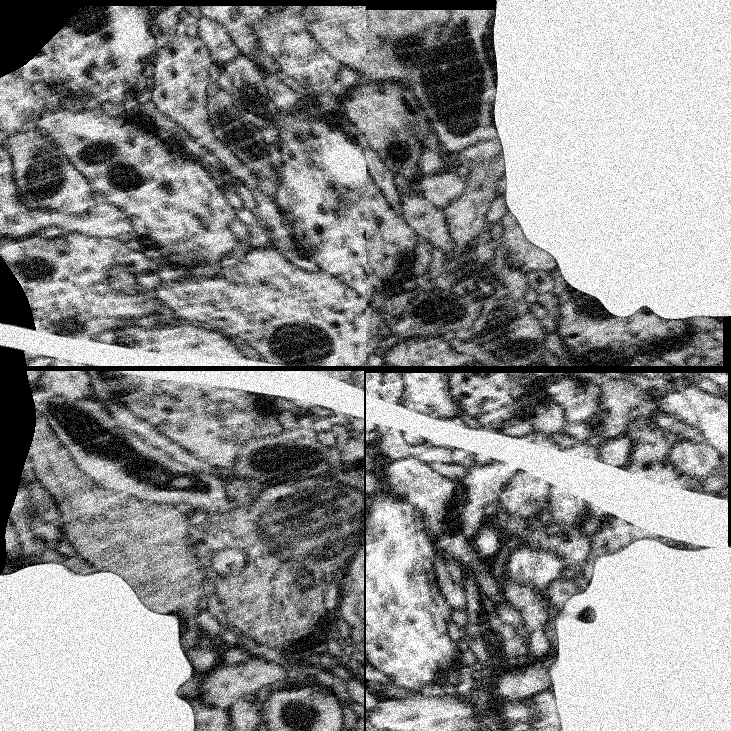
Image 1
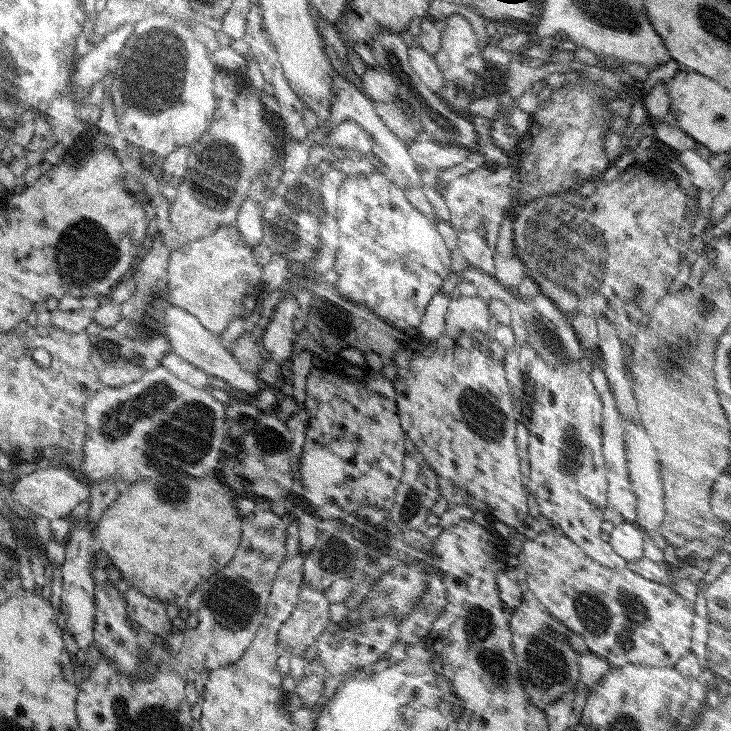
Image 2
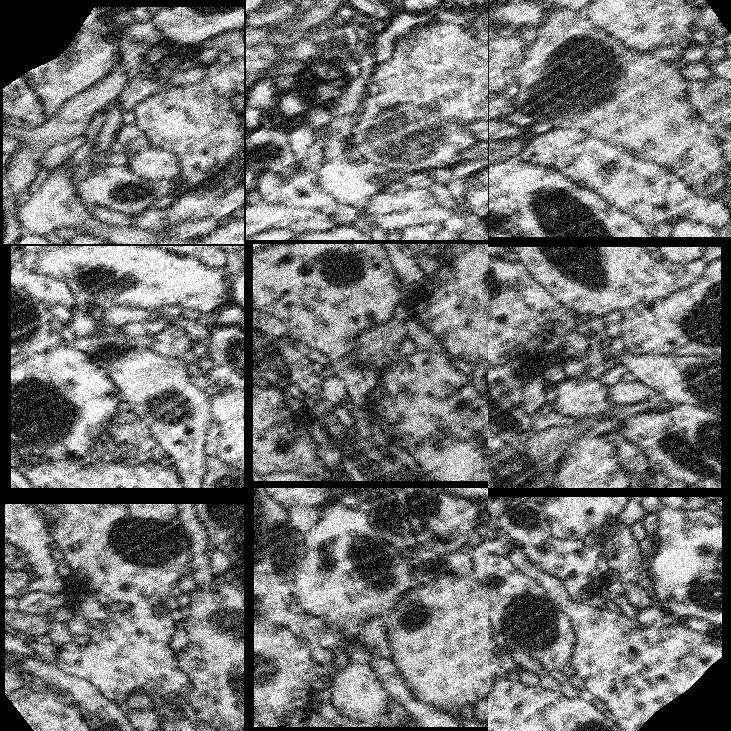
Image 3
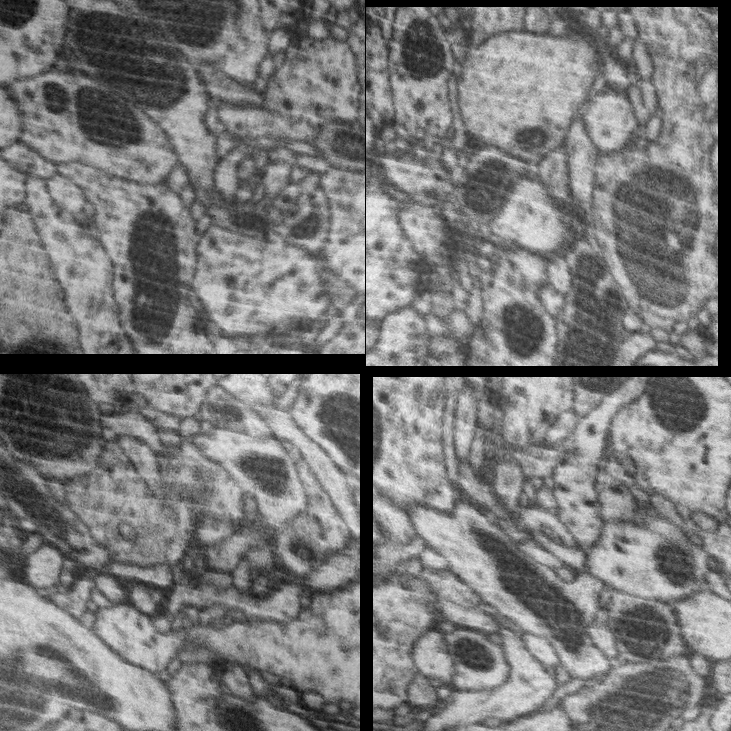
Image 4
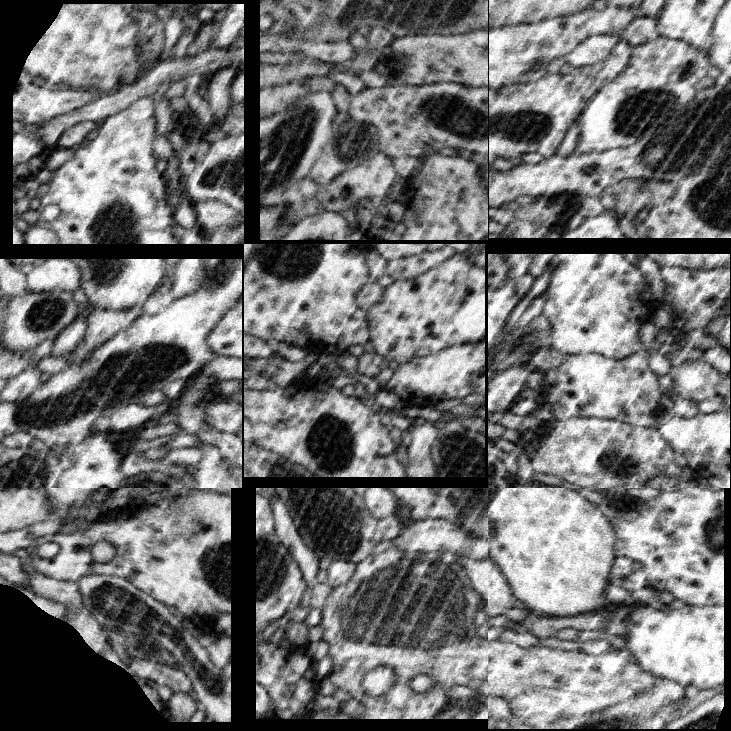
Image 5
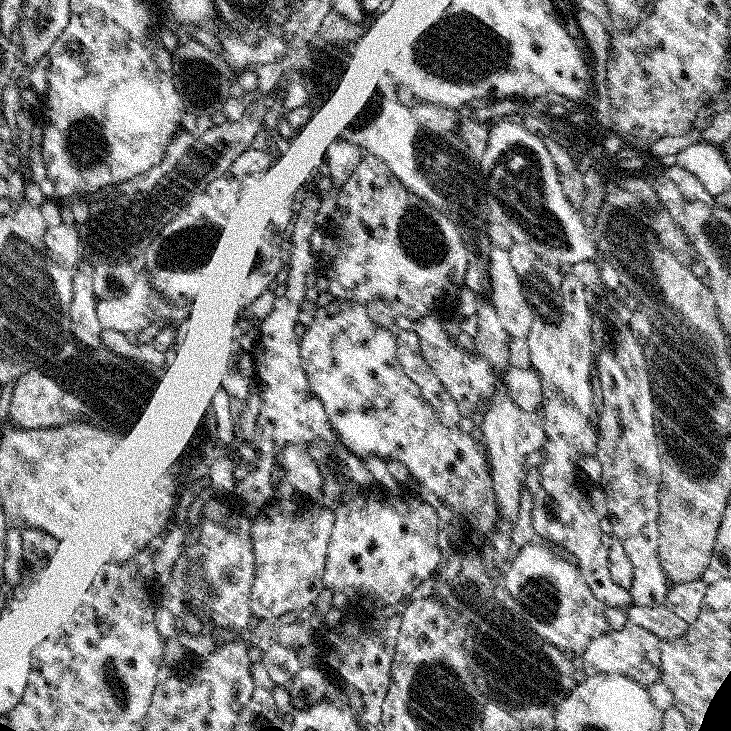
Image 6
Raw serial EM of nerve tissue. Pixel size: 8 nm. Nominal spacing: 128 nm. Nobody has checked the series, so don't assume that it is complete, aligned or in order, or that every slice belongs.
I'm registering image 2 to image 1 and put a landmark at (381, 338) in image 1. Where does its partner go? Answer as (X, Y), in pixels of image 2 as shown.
(401, 342)

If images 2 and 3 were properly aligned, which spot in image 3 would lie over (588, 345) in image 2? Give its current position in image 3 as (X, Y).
(510, 155)

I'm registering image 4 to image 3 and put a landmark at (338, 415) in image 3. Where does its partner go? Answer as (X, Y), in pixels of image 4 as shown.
(455, 303)

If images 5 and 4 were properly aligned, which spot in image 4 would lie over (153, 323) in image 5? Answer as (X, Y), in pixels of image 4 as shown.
(449, 561)

